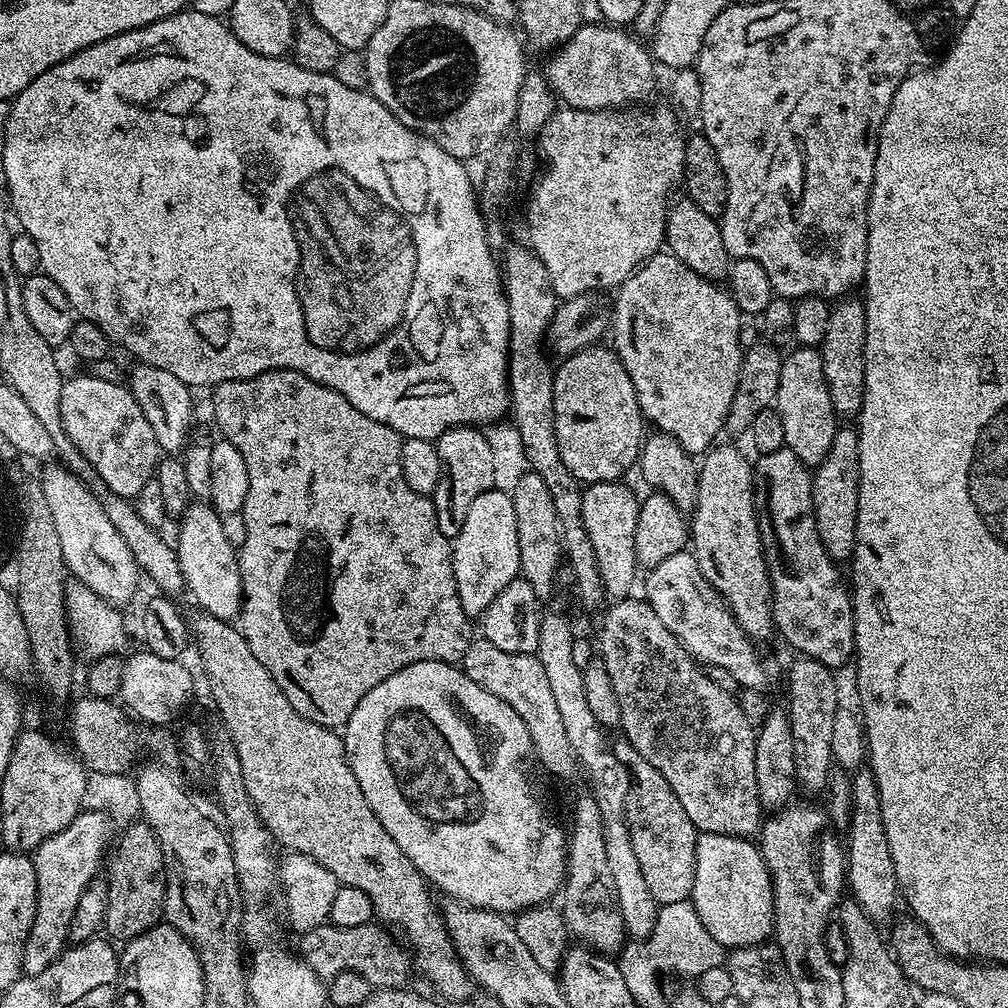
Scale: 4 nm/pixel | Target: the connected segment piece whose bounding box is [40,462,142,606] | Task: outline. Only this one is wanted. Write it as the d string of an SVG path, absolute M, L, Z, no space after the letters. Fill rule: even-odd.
M56 462L51 464L42 472L40 482L62 542L62 558L67 571L106 603L124 606L135 594L136 583L142 580L134 554L130 554L130 546L122 542L122 534L118 534L110 518L106 518L106 510L102 510L98 497L67 468Z

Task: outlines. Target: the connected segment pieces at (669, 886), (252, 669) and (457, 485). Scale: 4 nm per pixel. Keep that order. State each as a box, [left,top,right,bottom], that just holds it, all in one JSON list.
[[612,738,697,905],[188,610,478,1000],[431,424,497,542]]

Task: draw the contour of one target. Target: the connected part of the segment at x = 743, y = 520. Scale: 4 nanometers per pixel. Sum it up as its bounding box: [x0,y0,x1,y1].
[690,444,774,642]

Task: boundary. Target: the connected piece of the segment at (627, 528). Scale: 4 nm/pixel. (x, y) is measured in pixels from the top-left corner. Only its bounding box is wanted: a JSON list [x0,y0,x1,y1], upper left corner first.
[582,482,640,601]

